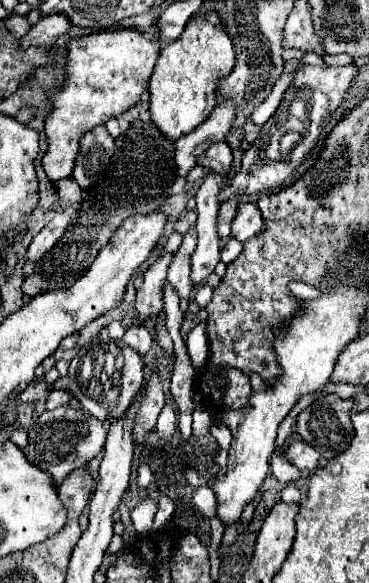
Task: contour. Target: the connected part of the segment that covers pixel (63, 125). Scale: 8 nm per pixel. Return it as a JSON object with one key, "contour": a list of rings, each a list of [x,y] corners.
{"contour":[[[119,27],[119,29],[107,29],[95,35],[77,37],[69,43],[69,55],[67,55],[67,79],[65,85],[49,95],[49,101],[53,103],[53,111],[45,117],[45,135],[47,135],[47,153],[43,155],[43,169],[51,181],[67,179],[71,177],[71,171],[75,167],[77,151],[79,151],[79,139],[91,131],[97,125],[105,125],[109,119],[119,117],[133,105],[141,101],[141,95],[149,87],[149,77],[153,73],[153,67],[157,63],[161,51],[161,37],[157,33],[145,35],[137,27]]]}

